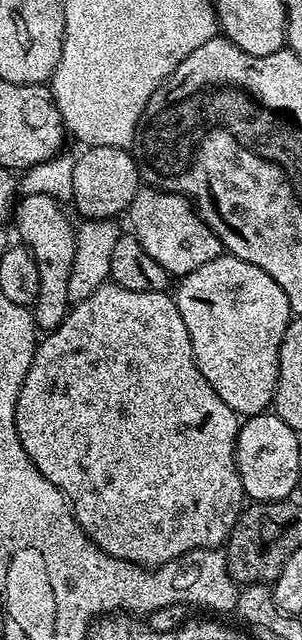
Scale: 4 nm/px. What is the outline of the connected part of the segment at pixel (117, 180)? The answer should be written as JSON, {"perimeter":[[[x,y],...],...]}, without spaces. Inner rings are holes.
{"perimeter":[[[95,146],[86,148],[84,154],[76,156],[73,169],[73,195],[72,202],[75,203],[81,217],[88,219],[113,219],[117,214],[123,214],[130,208],[133,197],[139,192],[141,180],[139,178],[139,167],[135,163],[134,156],[126,149],[115,146]]]}

